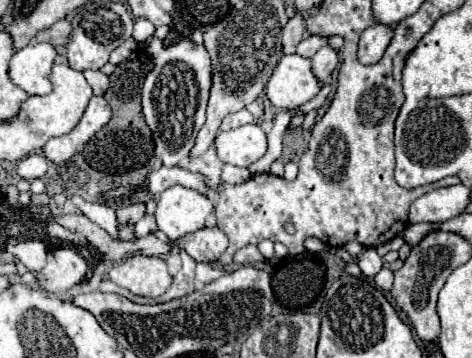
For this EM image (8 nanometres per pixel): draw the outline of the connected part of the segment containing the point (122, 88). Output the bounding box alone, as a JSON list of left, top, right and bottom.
[82,51,154,175]

